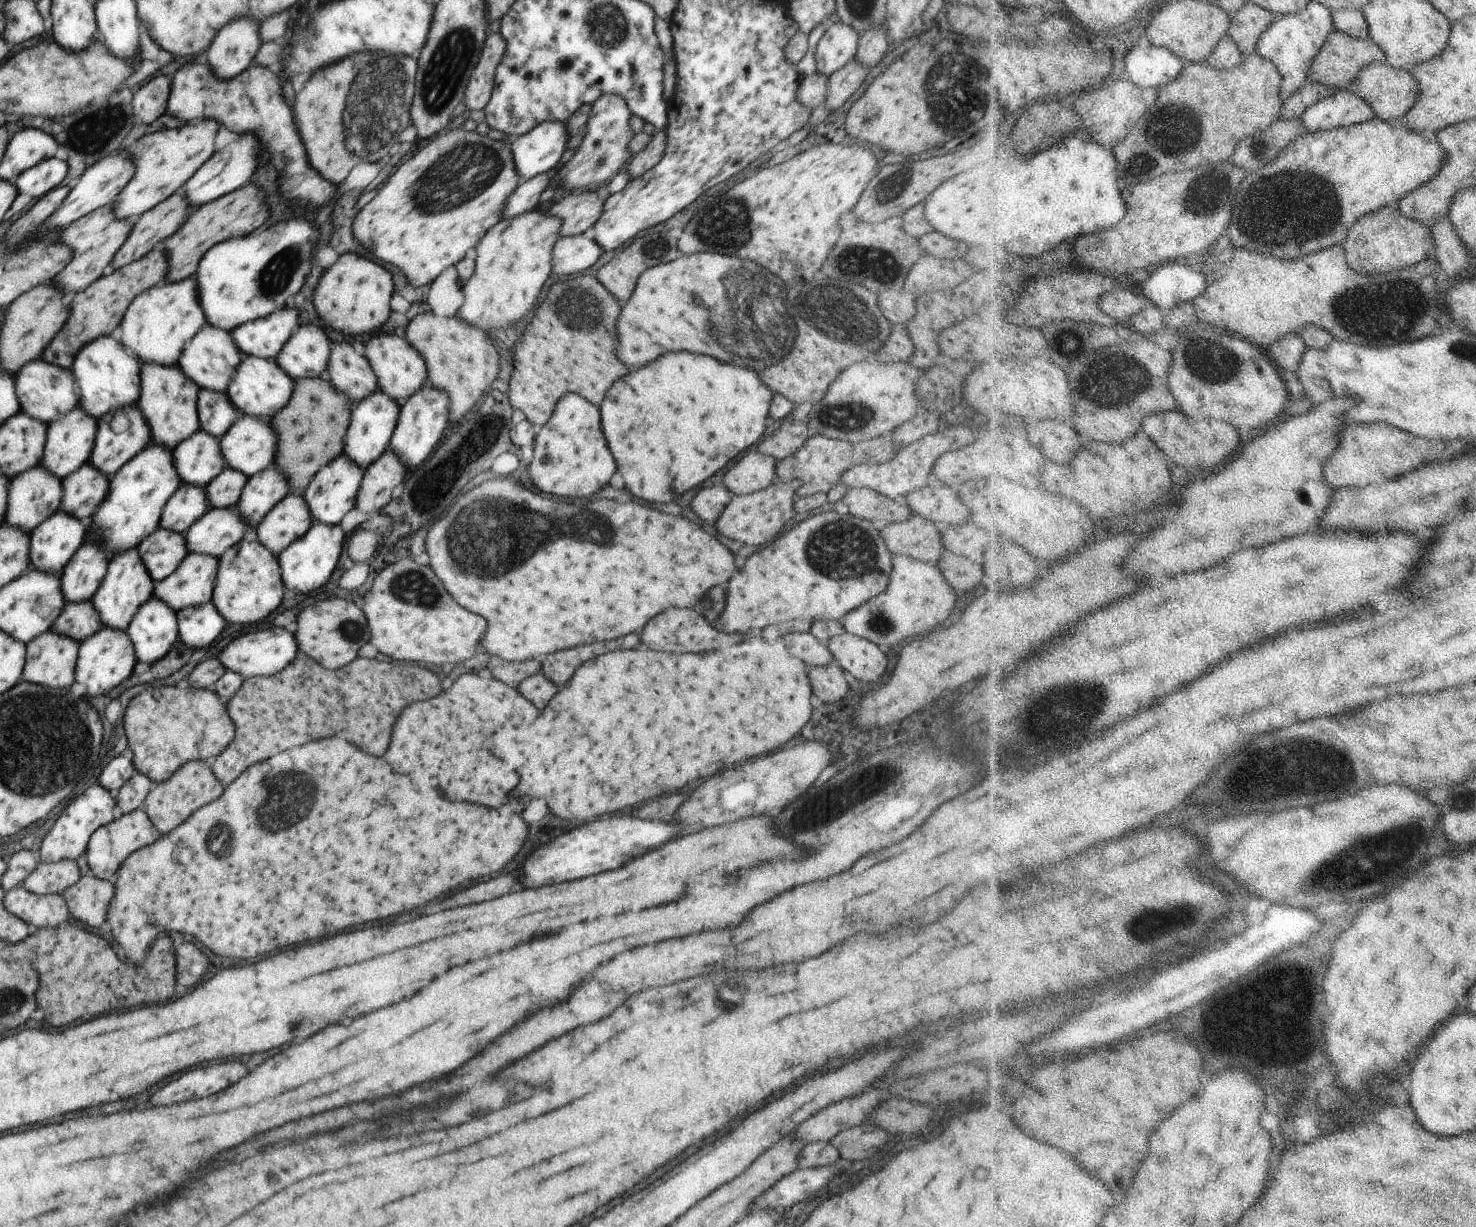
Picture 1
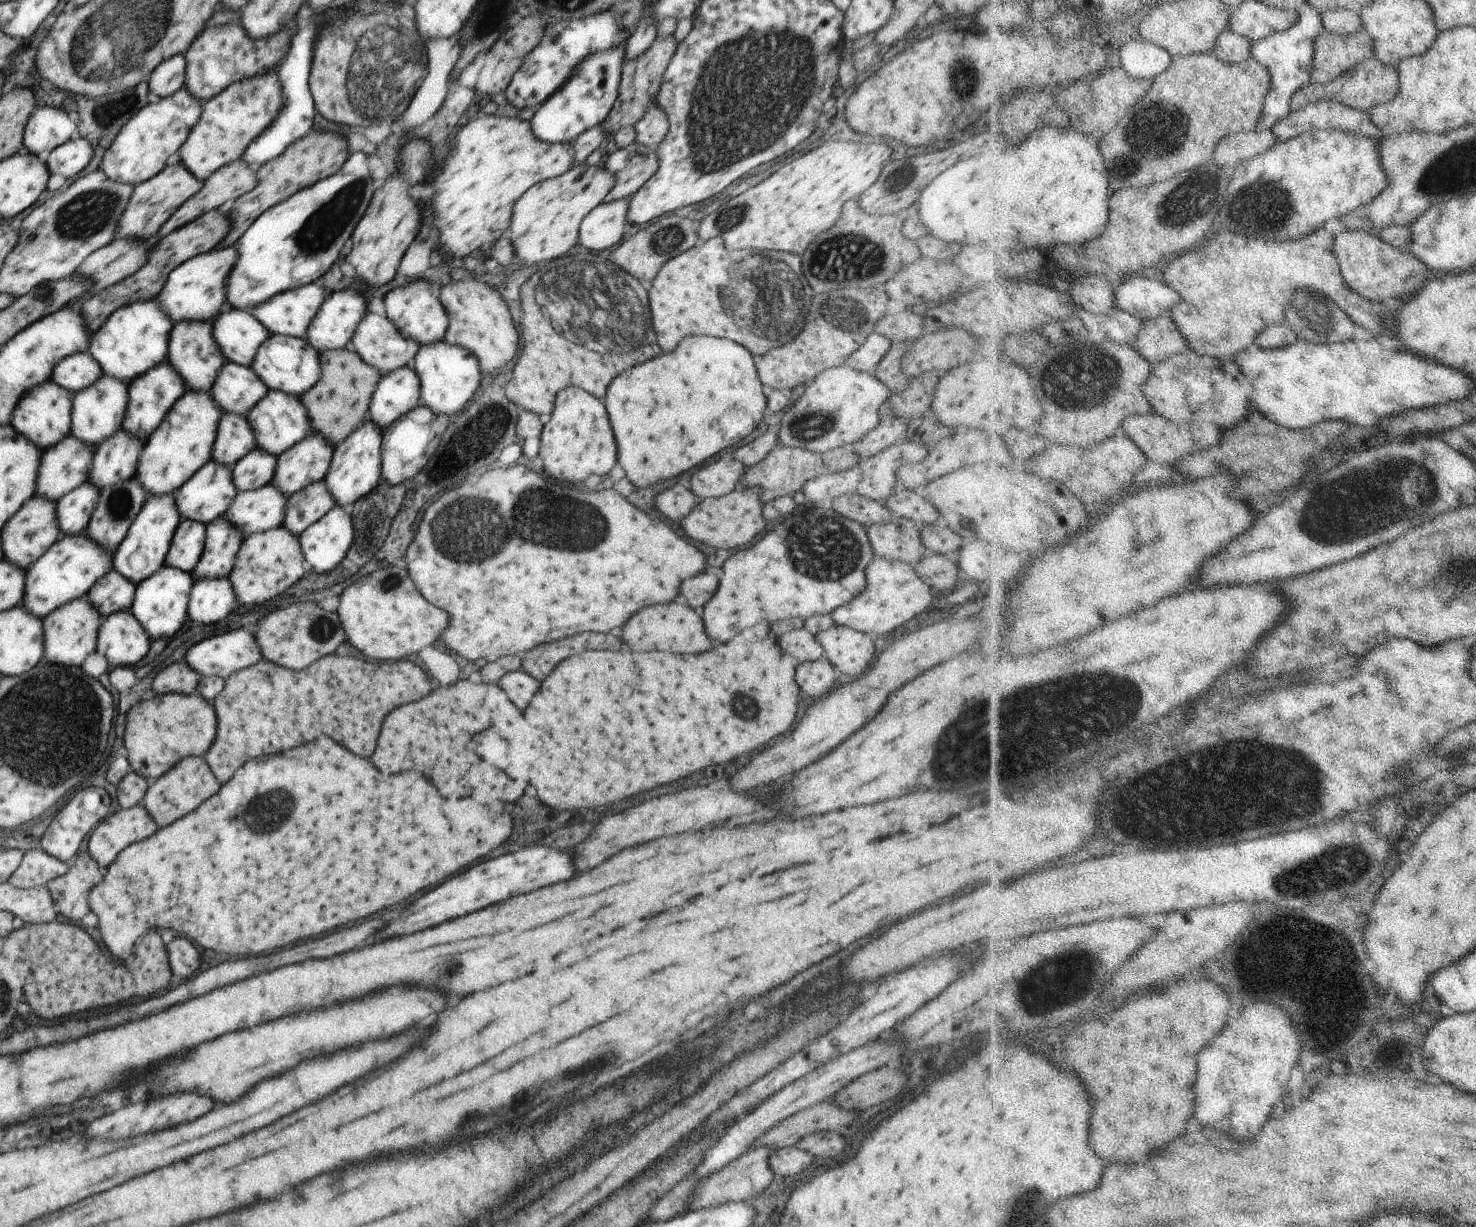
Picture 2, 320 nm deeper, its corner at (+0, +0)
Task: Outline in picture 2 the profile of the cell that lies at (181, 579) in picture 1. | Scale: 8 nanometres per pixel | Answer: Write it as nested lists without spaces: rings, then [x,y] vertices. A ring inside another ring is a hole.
[[[224,515],[207,524],[205,547],[192,572],[193,580],[229,576],[243,543],[243,532]]]

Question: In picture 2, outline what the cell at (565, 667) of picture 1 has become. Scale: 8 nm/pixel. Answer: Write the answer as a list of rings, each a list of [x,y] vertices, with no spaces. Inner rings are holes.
[[[584,632],[584,634],[576,634],[570,636],[566,640],[558,640],[558,642],[548,642],[548,644],[540,644],[534,650],[528,650],[522,658],[522,670],[526,674],[530,674],[536,680],[546,680],[546,676],[552,672],[552,668],[572,656],[572,654],[580,654],[586,650],[596,650],[596,648],[610,648],[610,644],[618,646],[616,638],[610,638],[608,634],[596,634],[596,632]]]

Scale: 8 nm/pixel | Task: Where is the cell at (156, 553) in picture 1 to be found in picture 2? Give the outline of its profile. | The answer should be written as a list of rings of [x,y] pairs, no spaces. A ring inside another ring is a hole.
[[[183,519],[173,536],[165,564],[192,574],[205,547],[206,531],[203,522]]]

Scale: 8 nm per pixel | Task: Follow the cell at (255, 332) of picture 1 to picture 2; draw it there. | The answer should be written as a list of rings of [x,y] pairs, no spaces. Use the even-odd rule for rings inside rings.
[[[315,283],[300,285],[297,289],[287,290],[272,296],[271,299],[252,308],[251,313],[274,335],[286,335],[302,337],[307,335],[309,324],[319,313],[320,307],[330,296],[325,286],[318,286]]]

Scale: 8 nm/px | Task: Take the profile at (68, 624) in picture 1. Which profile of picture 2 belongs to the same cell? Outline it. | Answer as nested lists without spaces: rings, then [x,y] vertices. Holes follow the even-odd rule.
[[[112,569],[89,590],[89,601],[104,618],[113,612],[130,610],[136,585]]]

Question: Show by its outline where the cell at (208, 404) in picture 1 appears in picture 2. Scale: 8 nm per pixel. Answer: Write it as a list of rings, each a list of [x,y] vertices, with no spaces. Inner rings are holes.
[[[226,362],[218,371],[215,383],[210,394],[223,408],[224,414],[234,413],[246,416],[267,395],[269,388],[265,382],[254,372],[252,367]]]

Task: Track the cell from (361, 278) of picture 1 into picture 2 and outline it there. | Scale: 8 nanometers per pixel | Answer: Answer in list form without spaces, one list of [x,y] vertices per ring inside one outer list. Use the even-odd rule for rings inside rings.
[[[412,138],[400,150],[400,164],[388,176],[382,188],[373,192],[366,212],[353,230],[347,261],[355,268],[356,276],[368,282],[366,286],[382,286],[394,281],[400,261],[418,230],[422,229],[422,211],[418,202],[408,196],[410,188],[422,184],[434,168],[434,148],[428,138]]]

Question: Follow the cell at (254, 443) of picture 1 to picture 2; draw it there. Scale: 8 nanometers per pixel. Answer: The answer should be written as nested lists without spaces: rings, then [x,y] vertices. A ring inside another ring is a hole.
[[[270,389],[267,395],[246,415],[255,432],[257,446],[263,451],[280,456],[313,431],[307,408],[300,397]]]

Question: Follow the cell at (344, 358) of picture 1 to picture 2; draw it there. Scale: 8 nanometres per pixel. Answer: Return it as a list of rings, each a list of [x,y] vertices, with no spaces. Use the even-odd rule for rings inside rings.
[[[369,312],[358,325],[357,331],[350,342],[350,348],[354,348],[366,364],[380,369],[381,376],[392,372],[397,368],[408,364],[421,346],[416,339],[405,337],[401,330],[387,317]]]

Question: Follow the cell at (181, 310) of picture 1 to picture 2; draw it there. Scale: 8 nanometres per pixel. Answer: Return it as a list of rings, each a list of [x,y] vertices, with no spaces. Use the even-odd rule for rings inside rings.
[[[235,245],[212,249],[189,258],[168,275],[168,280],[156,300],[177,322],[214,320],[227,304],[227,279],[236,264],[239,252]]]

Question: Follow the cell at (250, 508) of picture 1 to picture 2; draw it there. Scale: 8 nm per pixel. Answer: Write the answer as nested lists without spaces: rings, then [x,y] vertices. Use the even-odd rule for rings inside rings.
[[[310,432],[306,438],[277,456],[272,484],[286,496],[309,484],[324,479],[331,465],[335,447],[320,433]]]

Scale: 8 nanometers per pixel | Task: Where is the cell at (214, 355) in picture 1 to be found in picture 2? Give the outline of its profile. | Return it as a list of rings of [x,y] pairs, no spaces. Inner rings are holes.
[[[225,308],[213,320],[213,335],[225,360],[247,367],[254,362],[260,345],[272,336],[250,310]]]

